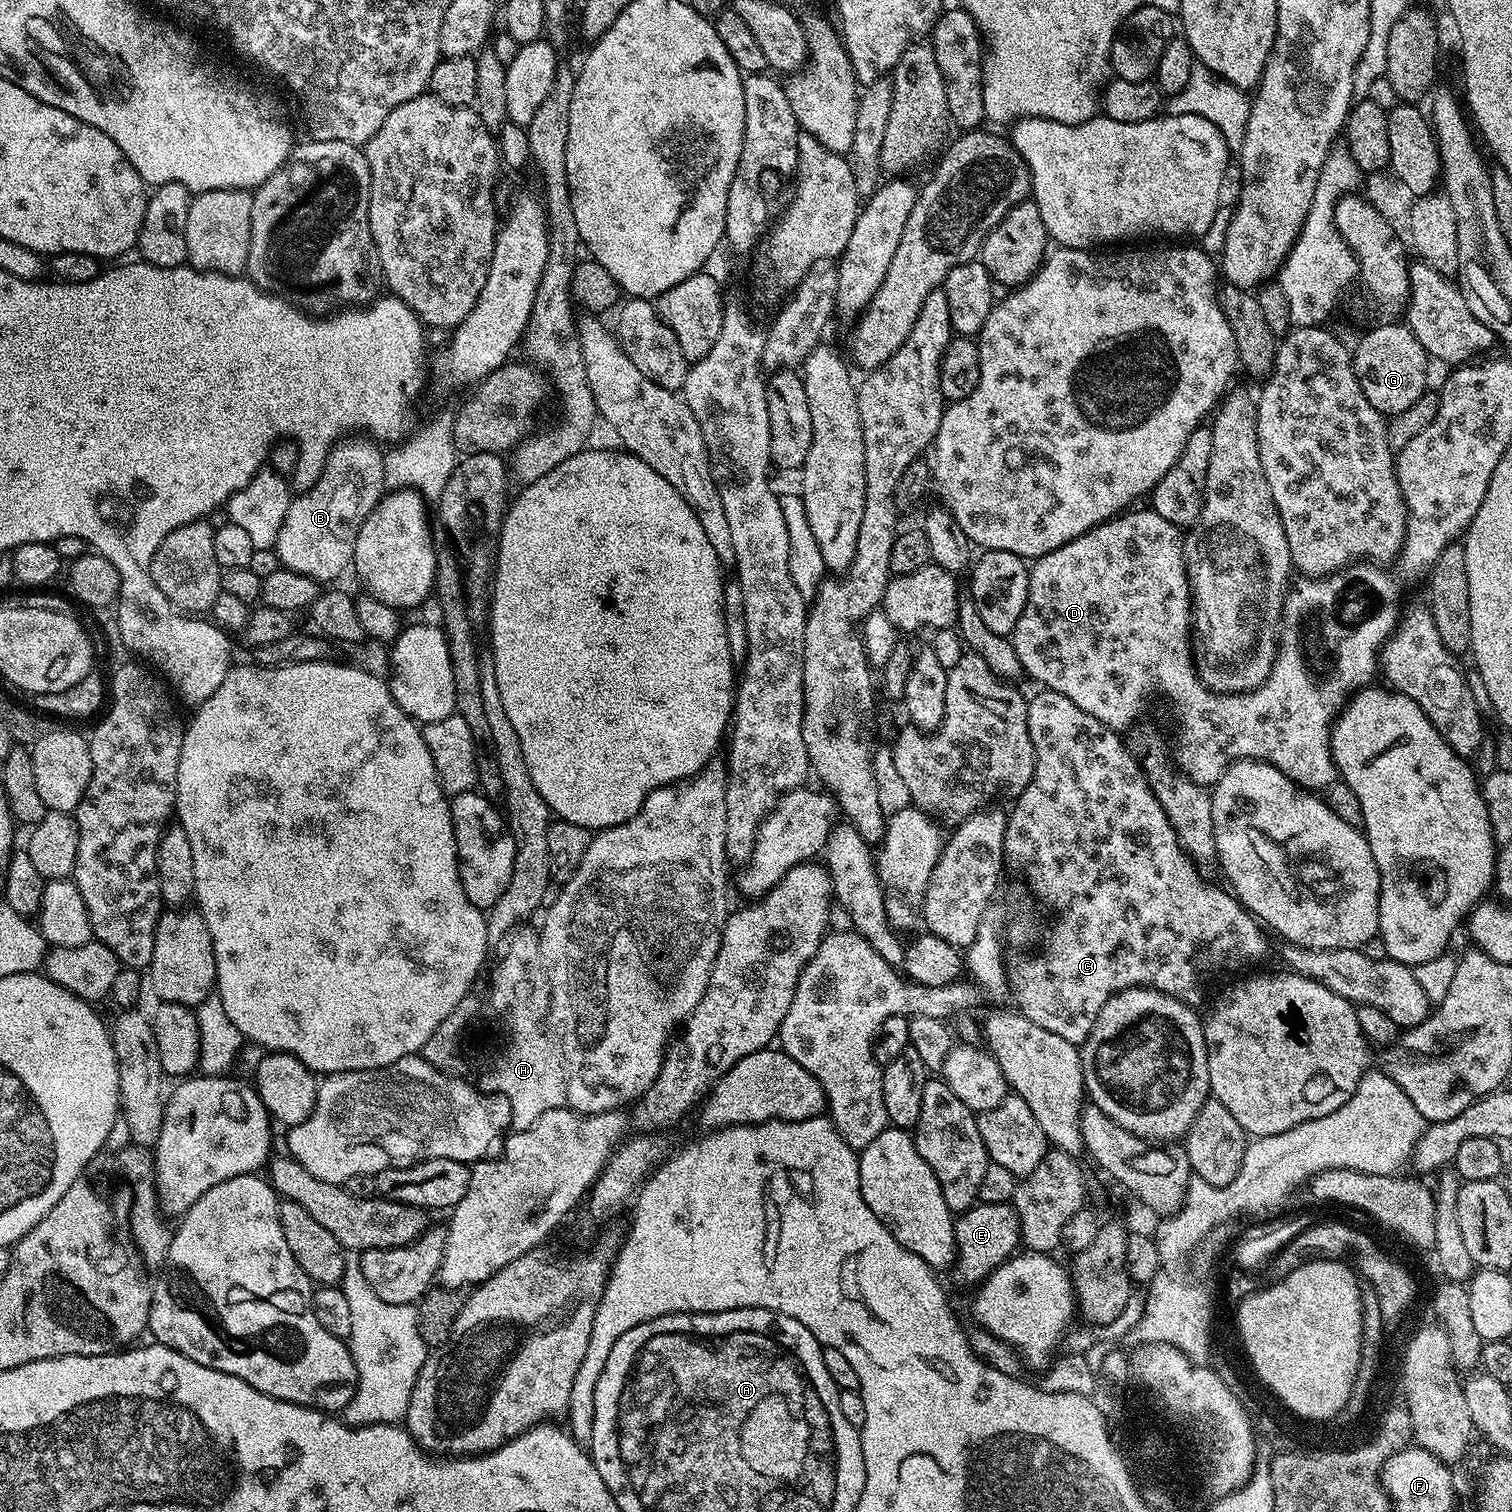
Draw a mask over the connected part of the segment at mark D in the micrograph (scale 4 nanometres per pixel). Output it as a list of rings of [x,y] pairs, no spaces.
[[[1128,510],[1119,516],[1112,517],[1111,520],[1105,520],[1103,524],[1094,526],[1086,534],[1082,534],[1078,538],[1074,538],[1070,542],[1066,542],[1066,546],[1058,546],[1058,550],[1050,550],[1050,554],[1045,556],[1037,556],[1035,560],[1031,561],[1028,570],[1028,597],[1026,598],[1026,606],[1022,610],[1022,616],[1018,618],[1018,624],[1014,626],[1014,630],[1011,634],[1011,642],[1014,646],[1014,650],[1018,654],[1018,662],[1020,663],[1023,675],[1029,676],[1032,680],[1037,680],[1040,686],[1043,686],[1047,691],[1057,692],[1058,694],[1066,694],[1066,698],[1070,698],[1070,702],[1074,702],[1074,706],[1079,706],[1082,710],[1086,710],[1086,714],[1094,714],[1094,718],[1098,718],[1098,722],[1102,722],[1107,728],[1112,729],[1114,732],[1121,734],[1127,733],[1126,730],[1139,718],[1144,712],[1144,707],[1148,704],[1148,699],[1151,698],[1155,692],[1164,692],[1166,699],[1172,703],[1172,712],[1176,715],[1176,724],[1180,727],[1180,733],[1176,736],[1176,744],[1174,740],[1174,763],[1181,773],[1187,779],[1193,780],[1195,784],[1203,784],[1205,786],[1211,786],[1215,784],[1216,780],[1220,775],[1226,771],[1229,764],[1234,760],[1261,760],[1266,762],[1270,766],[1274,766],[1278,770],[1282,770],[1282,774],[1286,774],[1286,778],[1290,778],[1295,784],[1300,785],[1302,788],[1309,790],[1327,790],[1329,786],[1337,783],[1338,773],[1336,770],[1336,763],[1332,760],[1332,725],[1337,716],[1340,714],[1341,708],[1344,707],[1346,701],[1361,688],[1369,687],[1373,683],[1372,680],[1375,676],[1378,676],[1378,665],[1380,662],[1380,649],[1384,647],[1384,643],[1392,637],[1392,631],[1396,629],[1397,624],[1402,619],[1402,603],[1400,604],[1400,588],[1392,581],[1392,576],[1388,572],[1383,572],[1381,565],[1376,562],[1352,562],[1349,563],[1347,568],[1340,569],[1339,572],[1331,572],[1329,576],[1323,578],[1300,578],[1300,581],[1293,583],[1289,587],[1288,593],[1284,595],[1284,614],[1282,617],[1282,623],[1280,626],[1280,635],[1278,637],[1278,651],[1276,654],[1276,661],[1274,666],[1270,670],[1270,674],[1261,682],[1257,688],[1250,689],[1249,692],[1212,692],[1207,688],[1200,680],[1200,676],[1196,672],[1196,666],[1194,663],[1194,657],[1192,654],[1192,598],[1188,591],[1188,575],[1184,569],[1184,536],[1182,535],[1181,529],[1177,528],[1175,524],[1166,522],[1166,518],[1162,518],[1162,514],[1151,510],[1145,510],[1145,512],[1132,512],[1136,510]]]

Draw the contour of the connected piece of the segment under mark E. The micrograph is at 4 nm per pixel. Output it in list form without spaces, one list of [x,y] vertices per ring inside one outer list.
[[[977,1202],[959,1213],[955,1221],[956,1263],[954,1273],[956,1272],[957,1278],[964,1284],[979,1285],[998,1265],[1003,1264],[1021,1247],[1020,1215],[1011,1203],[981,1204]]]

